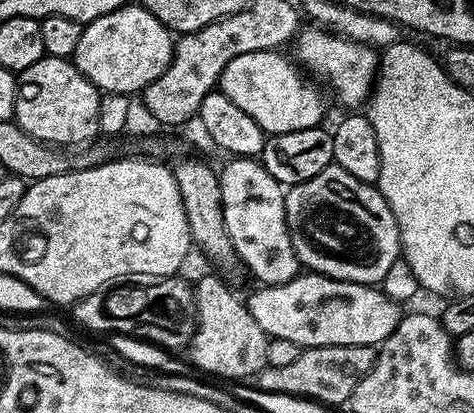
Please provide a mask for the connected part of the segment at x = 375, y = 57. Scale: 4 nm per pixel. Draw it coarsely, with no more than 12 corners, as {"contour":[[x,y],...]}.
{"contour":[[315,25],[294,40],[295,62],[344,109],[369,102],[377,48]]}

